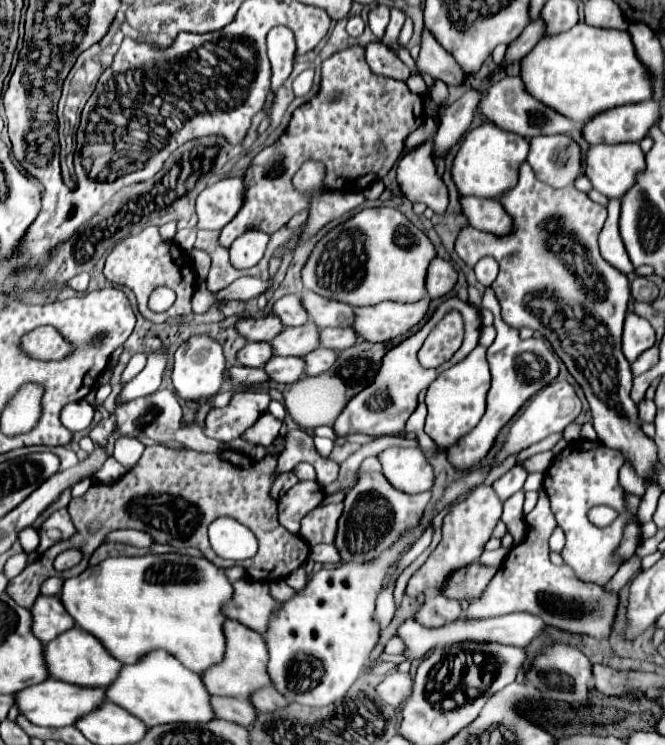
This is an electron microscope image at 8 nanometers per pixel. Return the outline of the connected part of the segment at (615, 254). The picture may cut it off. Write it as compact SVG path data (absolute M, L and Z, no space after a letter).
M610 201L608 219L606 219L604 229L600 233L600 253L610 265L618 267L620 273L628 275L628 273L634 271L634 267L632 267L632 263L628 259L628 253L624 249L624 241L620 237L618 221L620 221L620 203L618 201Z

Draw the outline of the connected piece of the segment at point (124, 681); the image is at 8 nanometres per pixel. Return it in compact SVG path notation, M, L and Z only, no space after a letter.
M162 649L148 653L146 661L138 665L124 665L118 681L114 681L106 693L108 701L124 707L150 727L164 723L208 723L216 719L210 697L204 681Z

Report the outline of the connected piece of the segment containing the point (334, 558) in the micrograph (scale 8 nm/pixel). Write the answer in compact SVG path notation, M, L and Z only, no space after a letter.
M316 545L310 549L310 559L314 563L324 563L324 565L336 565L340 561L338 551L334 545Z

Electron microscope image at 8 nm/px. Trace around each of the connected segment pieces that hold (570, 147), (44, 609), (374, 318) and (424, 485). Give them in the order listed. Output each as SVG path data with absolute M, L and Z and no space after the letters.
M540 135L530 139L528 163L542 183L560 189L574 185L578 179L582 151L570 135Z
M40 595L36 599L36 603L32 605L30 613L34 619L34 623L32 623L34 635L44 645L76 625L72 621L72 617L66 613L60 595Z
M430 299L418 303L392 303L384 301L372 307L360 307L354 323L354 331L366 341L392 341L406 335L428 313Z
M388 447L378 453L384 477L398 491L420 493L432 487L434 473L418 447Z

